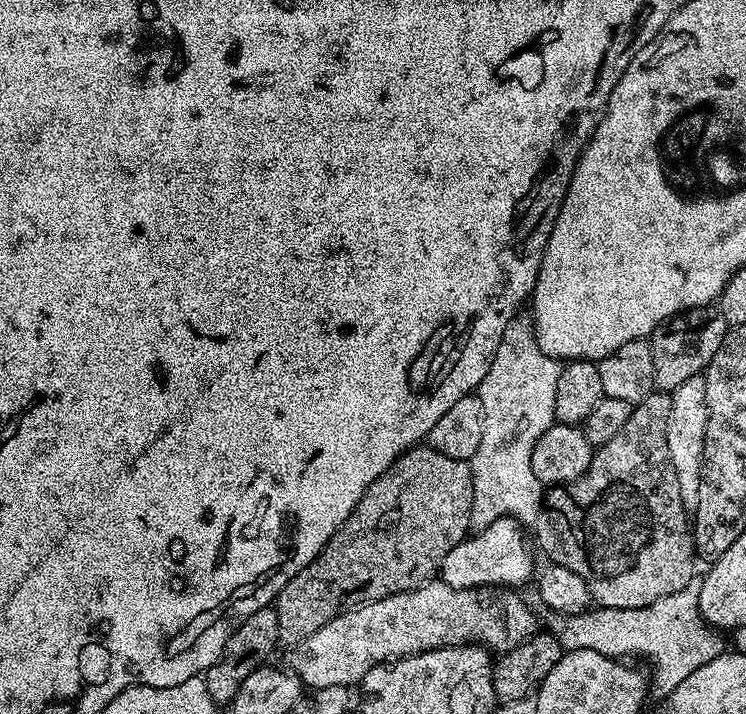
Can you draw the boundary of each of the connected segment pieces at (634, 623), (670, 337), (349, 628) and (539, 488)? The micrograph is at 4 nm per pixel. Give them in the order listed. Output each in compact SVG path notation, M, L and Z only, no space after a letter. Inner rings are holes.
M699 575L692 576L690 582L677 593L658 598L644 607L632 608L590 608L576 615L564 615L558 611L546 610L542 616L543 627L561 644L564 651L574 649L596 650L600 654L616 659L627 659L638 654L650 659L654 666L650 682L653 693L663 698L675 690L683 679L712 661L725 651L717 629L708 625L701 614Z
M712 306L679 313L665 324L659 324L650 337L656 388L670 394L675 388L682 386L682 382L701 375L714 358L714 354L718 354L729 331L730 325L726 318L722 318L722 314Z
M433 578L409 592L372 600L335 616L322 630L310 634L295 649L291 671L308 690L326 686L356 686L379 664L402 656L417 656L435 648L479 644L493 654L514 650L538 631L538 616L512 590L455 588ZM537 624L537 625L536 625Z
M518 314L506 326L506 330L502 330L502 342L498 342L490 370L486 370L486 378L482 378L478 389L482 411L486 414L486 427L482 429L482 443L470 461L474 486L473 529L490 526L490 522L503 516L514 516L524 526L535 525L546 488L538 478L534 478L534 466L530 466L530 458L534 454L534 442L538 442L538 438L542 438L542 434L546 434L556 420L554 390L558 390L561 367L561 361L555 360L538 346L536 326L532 323L531 315Z

